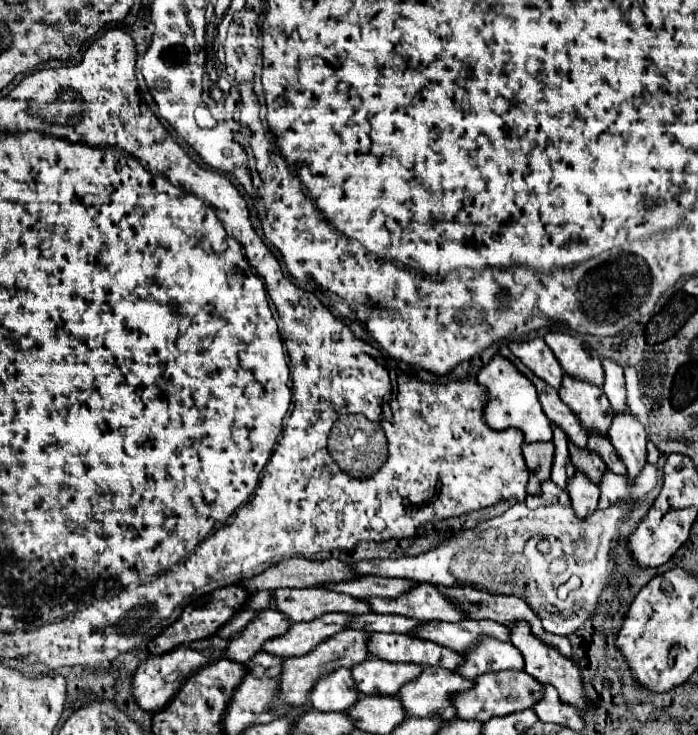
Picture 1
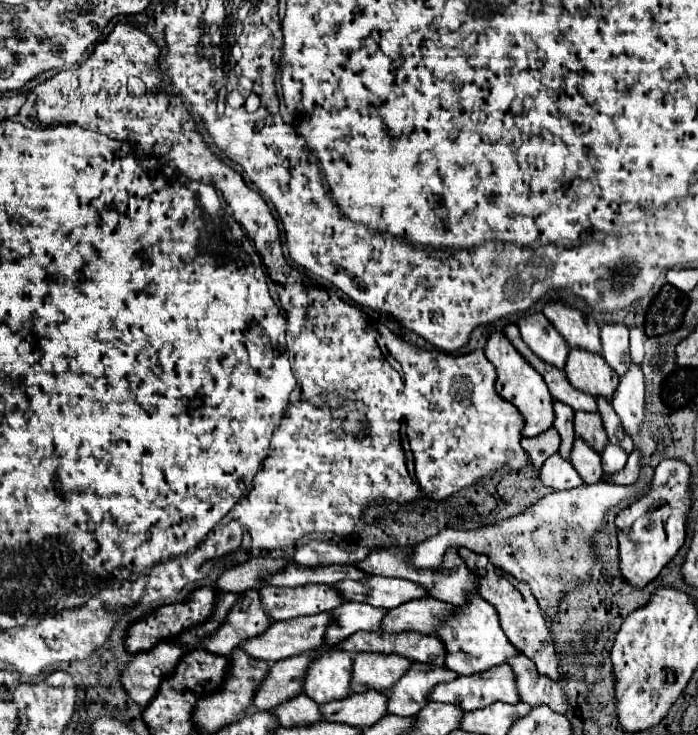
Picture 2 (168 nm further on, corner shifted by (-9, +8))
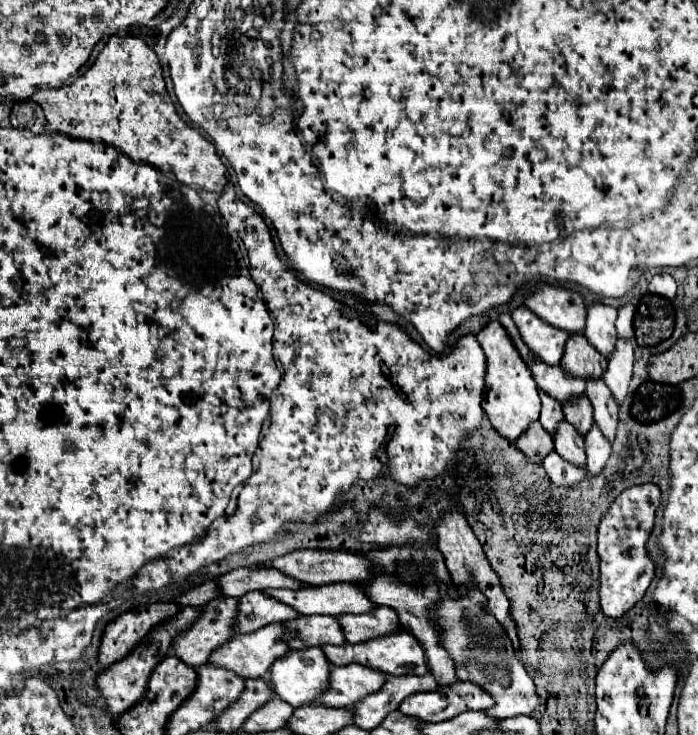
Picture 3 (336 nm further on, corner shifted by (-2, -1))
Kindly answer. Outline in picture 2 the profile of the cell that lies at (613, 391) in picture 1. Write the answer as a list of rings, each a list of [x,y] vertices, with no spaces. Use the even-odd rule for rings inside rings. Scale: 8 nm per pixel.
[[[624,321],[616,323],[604,323],[600,329],[600,341],[602,341],[602,357],[606,363],[616,369],[618,375],[626,373],[630,365],[630,351],[628,351],[628,327]]]

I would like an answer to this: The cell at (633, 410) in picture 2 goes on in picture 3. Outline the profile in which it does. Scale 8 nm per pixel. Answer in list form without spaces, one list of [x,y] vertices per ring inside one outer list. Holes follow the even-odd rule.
[[[617,340],[615,354],[613,354],[613,358],[609,358],[607,372],[603,374],[603,382],[611,390],[617,404],[621,404],[625,400],[631,376],[633,376],[633,342]]]

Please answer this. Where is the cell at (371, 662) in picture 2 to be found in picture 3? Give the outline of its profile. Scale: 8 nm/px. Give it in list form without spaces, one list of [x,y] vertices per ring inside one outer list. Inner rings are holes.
[[[361,664],[333,666],[333,686],[329,686],[329,694],[325,694],[321,702],[325,706],[351,708],[365,696],[377,692],[385,678],[385,672],[377,672]]]

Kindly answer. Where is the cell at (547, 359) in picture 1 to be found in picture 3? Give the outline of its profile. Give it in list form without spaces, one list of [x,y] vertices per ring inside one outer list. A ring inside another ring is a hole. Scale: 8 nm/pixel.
[[[525,306],[513,310],[511,318],[513,318],[523,342],[529,346],[529,350],[537,358],[541,358],[549,366],[557,366],[561,362],[563,348],[569,338],[567,334],[563,334],[563,330],[557,330],[557,328],[549,326],[547,322],[541,322],[541,318],[537,318]]]

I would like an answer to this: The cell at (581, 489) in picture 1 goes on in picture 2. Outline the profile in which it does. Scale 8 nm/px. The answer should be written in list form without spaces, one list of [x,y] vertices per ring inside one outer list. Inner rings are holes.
[[[580,437],[574,439],[574,447],[570,453],[570,461],[584,479],[584,483],[598,483],[602,477],[602,465],[600,455]]]

